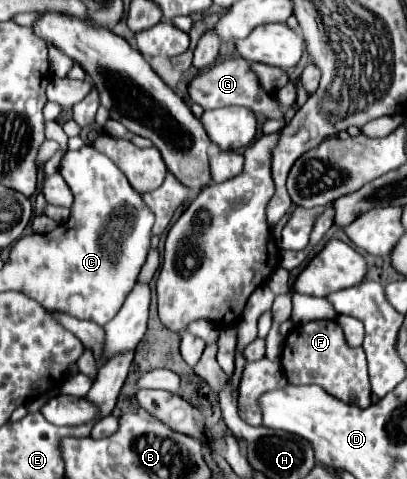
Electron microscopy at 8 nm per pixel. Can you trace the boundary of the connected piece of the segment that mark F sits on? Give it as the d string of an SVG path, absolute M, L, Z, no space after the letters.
M309 321L289 331L283 347L283 371L291 385L319 385L335 399L361 409L371 405L371 387L363 347L349 347L337 321Z

